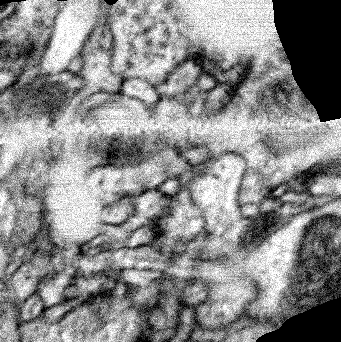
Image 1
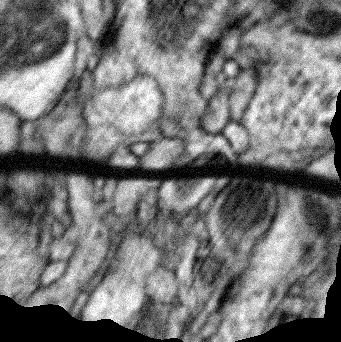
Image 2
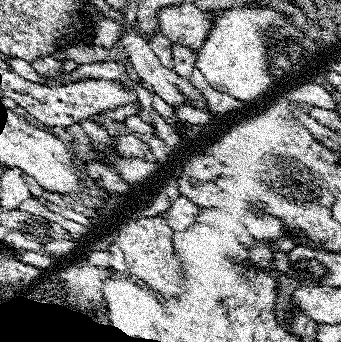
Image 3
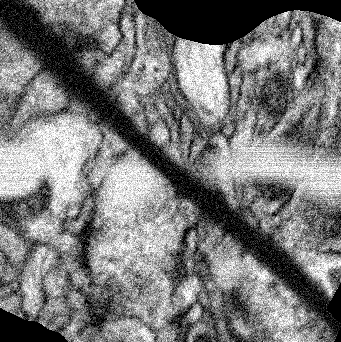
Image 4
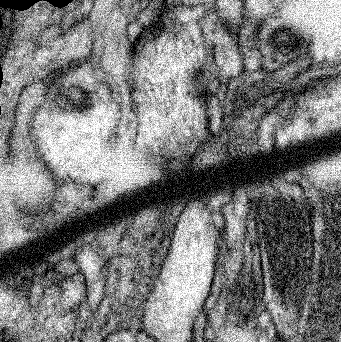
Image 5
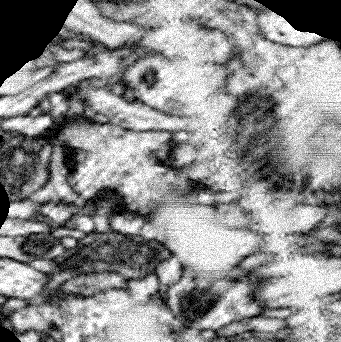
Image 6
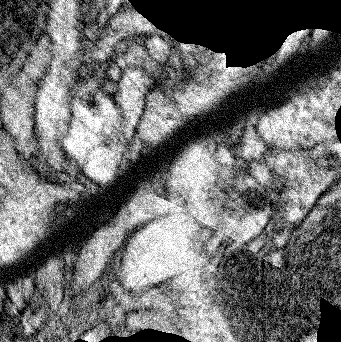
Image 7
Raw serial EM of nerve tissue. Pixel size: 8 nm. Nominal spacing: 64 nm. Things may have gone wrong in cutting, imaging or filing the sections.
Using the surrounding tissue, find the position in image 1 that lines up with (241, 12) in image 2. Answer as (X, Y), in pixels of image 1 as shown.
(257, 60)

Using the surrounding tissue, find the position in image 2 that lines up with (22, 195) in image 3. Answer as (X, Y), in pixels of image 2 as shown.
(175, 281)

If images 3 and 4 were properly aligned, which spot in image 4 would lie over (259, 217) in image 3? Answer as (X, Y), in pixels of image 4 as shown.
(185, 280)

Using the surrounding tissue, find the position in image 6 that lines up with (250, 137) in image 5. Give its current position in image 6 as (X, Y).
(125, 266)

